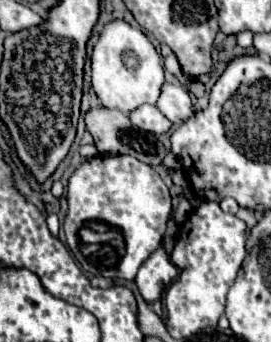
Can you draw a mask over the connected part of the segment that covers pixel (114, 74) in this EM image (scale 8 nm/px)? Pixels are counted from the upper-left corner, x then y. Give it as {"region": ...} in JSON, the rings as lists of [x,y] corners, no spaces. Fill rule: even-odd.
{"region":[[[113,20],[105,24],[93,46],[91,80],[99,102],[105,104],[105,108],[117,108],[127,114],[141,104],[155,104],[165,76],[161,56],[143,30],[133,28],[123,20]]]}

